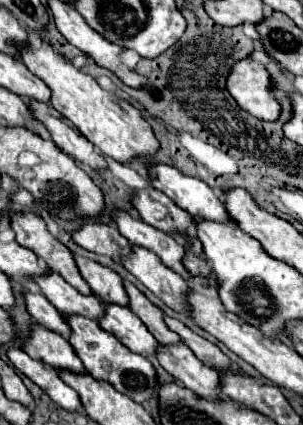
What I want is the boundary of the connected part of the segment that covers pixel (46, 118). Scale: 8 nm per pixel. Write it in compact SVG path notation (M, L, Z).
M27 100L27 102L29 102L29 110L33 110L33 116L49 130L53 142L63 152L73 154L93 170L107 168L105 158L99 152L95 152L93 144L73 126L73 122L61 116L49 102L35 102L35 100Z

